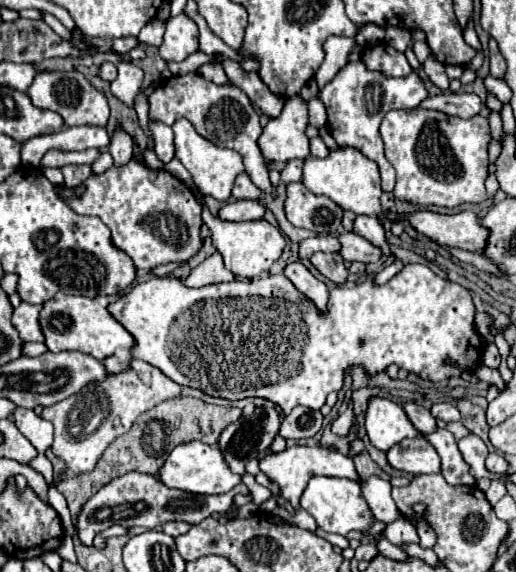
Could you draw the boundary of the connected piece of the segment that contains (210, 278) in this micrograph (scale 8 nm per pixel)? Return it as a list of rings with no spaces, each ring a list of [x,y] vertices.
[[[214,253],[212,257],[204,259],[198,267],[194,267],[190,271],[190,275],[184,281],[186,287],[204,287],[204,285],[212,285],[212,283],[224,283],[224,281],[234,281],[234,273],[228,271],[222,263],[220,253]]]

